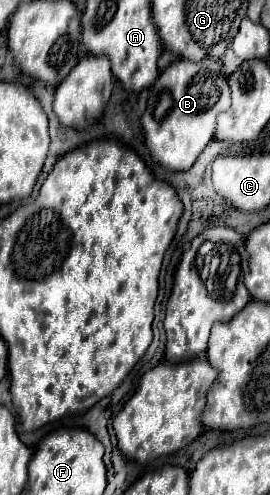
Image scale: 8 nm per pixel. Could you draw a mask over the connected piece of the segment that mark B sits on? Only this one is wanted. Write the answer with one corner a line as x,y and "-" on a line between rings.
204,57
200,61
180,59
168,65
150,89
148,107
142,115
146,147
156,163
170,171
186,171
194,165
202,149
214,139
216,115
230,105
230,85
222,71
222,59

